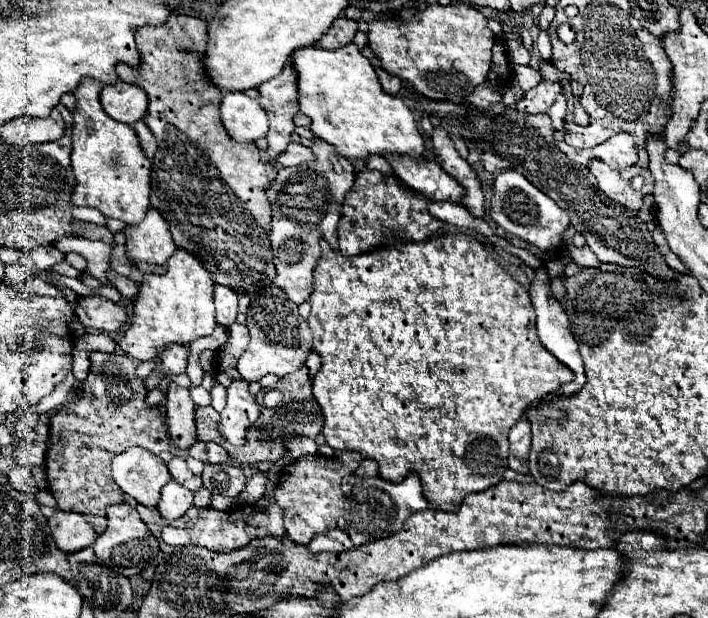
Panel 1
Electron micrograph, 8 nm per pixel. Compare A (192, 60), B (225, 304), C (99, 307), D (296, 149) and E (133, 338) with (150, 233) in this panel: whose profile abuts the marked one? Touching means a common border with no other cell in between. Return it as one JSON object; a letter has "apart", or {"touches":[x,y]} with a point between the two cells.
{"A":{"touches":[167,223]},"B":"apart","C":"apart","D":"apart","E":{"touches":[171,255]}}

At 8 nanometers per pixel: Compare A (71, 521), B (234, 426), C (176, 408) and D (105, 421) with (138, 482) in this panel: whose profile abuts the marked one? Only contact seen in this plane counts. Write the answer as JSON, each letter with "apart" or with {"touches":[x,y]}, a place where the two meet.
{"A":"apart","B":"apart","C":"apart","D":{"touches":[121,452]}}

